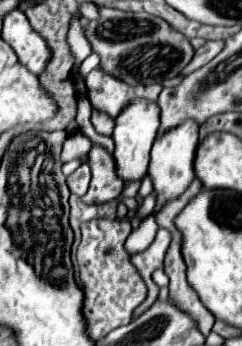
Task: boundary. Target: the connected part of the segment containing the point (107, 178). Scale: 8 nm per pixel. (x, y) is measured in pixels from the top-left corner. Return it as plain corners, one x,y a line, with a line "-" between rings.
93,143
89,151
89,167
91,167
91,185
85,193
85,203
107,203
121,195
125,183
115,171
115,159
107,153
107,149
99,143

